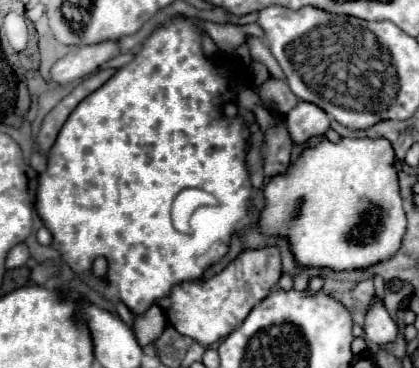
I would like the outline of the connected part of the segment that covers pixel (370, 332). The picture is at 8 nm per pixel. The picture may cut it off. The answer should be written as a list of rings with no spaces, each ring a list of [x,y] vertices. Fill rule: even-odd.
[[[375,300],[365,316],[365,338],[377,346],[385,346],[397,340],[397,324],[391,320],[381,300]]]

